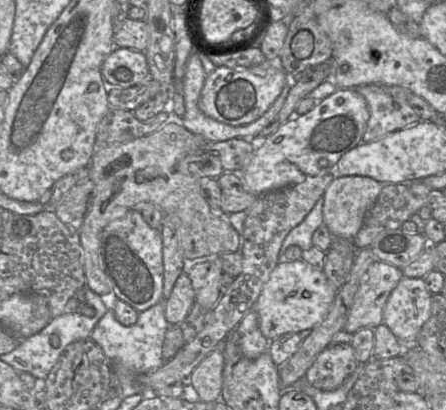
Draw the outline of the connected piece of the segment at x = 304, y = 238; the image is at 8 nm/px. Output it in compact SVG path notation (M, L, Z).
M323 196L317 200L316 204L303 221L288 233L279 251L278 263L289 261L285 258L285 251L290 246L298 246L303 251L310 249L313 246L312 235L322 224L324 224Z

